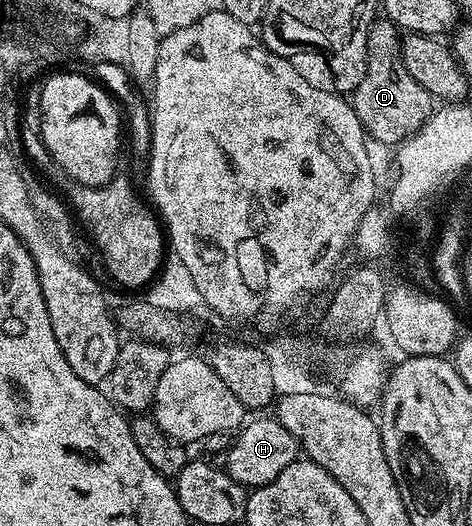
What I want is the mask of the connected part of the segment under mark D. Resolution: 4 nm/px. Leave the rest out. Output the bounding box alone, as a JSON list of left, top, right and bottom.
[353,20,433,148]

